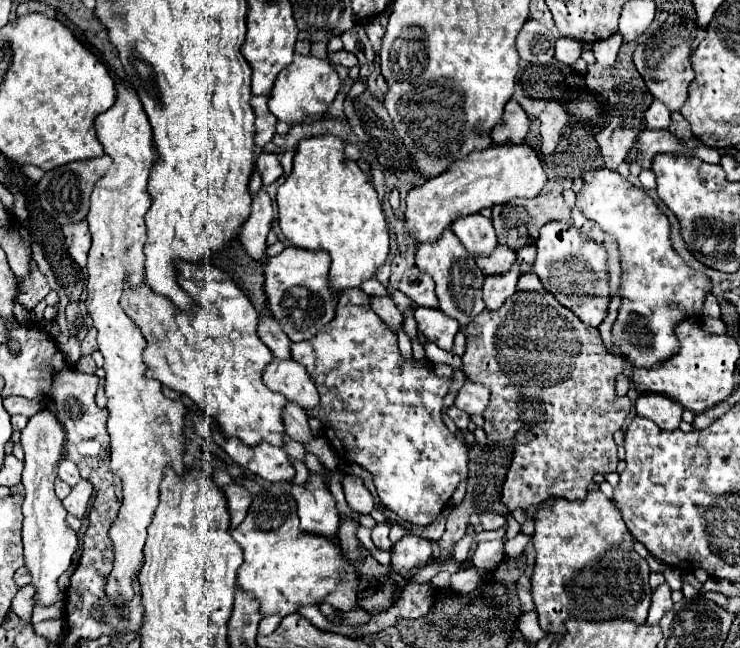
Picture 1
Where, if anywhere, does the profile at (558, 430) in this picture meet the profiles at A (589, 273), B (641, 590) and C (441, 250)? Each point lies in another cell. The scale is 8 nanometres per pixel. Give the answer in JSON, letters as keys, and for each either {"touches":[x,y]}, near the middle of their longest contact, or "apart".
{"A":{"touches":[561,303]},"B":{"touches":[577,499]},"C":{"touches":[475,317]}}

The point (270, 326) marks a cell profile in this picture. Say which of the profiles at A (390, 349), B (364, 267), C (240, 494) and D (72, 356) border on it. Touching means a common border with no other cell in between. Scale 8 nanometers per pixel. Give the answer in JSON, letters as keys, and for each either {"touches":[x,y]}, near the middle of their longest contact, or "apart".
{"A":{"touches":[291,351]},"B":"apart","C":"apart","D":"apart"}

